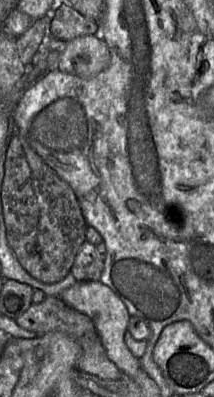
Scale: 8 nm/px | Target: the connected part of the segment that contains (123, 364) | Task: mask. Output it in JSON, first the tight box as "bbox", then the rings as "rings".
{"bbox":[59,281,141,378],"rings":[[[100,281],[76,282],[72,287],[62,291],[59,298],[92,320],[108,358],[124,376],[132,378],[141,368],[141,365],[139,359],[132,355],[124,342],[130,314],[114,292]]]}

